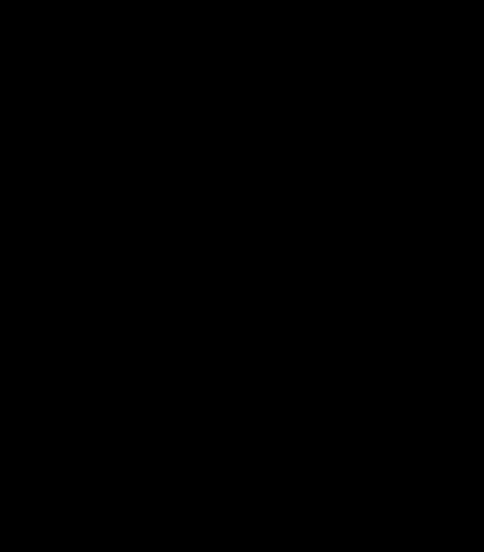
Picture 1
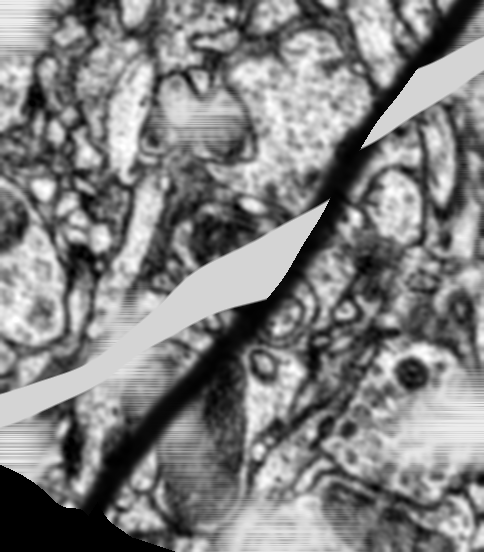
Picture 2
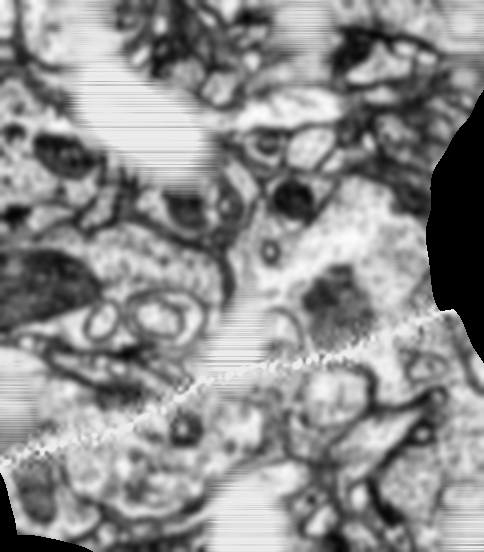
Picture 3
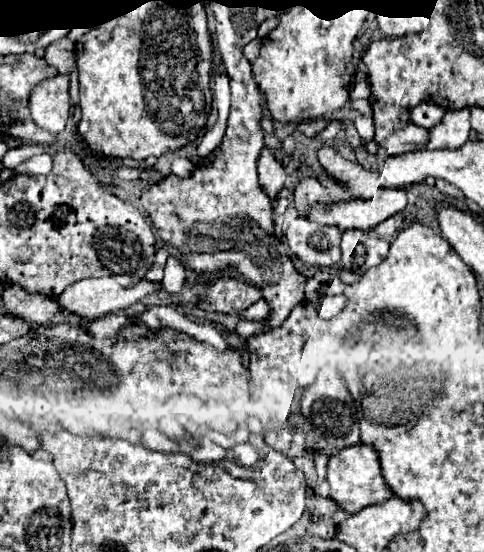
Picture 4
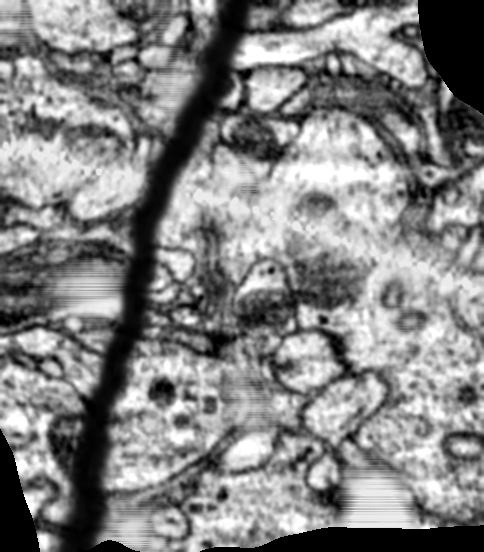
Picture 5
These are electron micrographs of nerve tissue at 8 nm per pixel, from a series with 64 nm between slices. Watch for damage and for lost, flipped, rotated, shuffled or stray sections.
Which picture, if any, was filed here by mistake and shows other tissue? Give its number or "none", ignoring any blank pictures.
none

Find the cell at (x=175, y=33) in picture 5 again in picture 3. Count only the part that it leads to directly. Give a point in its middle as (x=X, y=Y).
(x=144, y=54)

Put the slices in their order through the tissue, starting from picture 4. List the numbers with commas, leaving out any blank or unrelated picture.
4, 5, 3, 2

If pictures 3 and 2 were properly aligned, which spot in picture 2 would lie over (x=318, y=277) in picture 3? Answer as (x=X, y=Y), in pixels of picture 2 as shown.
(x=314, y=151)

